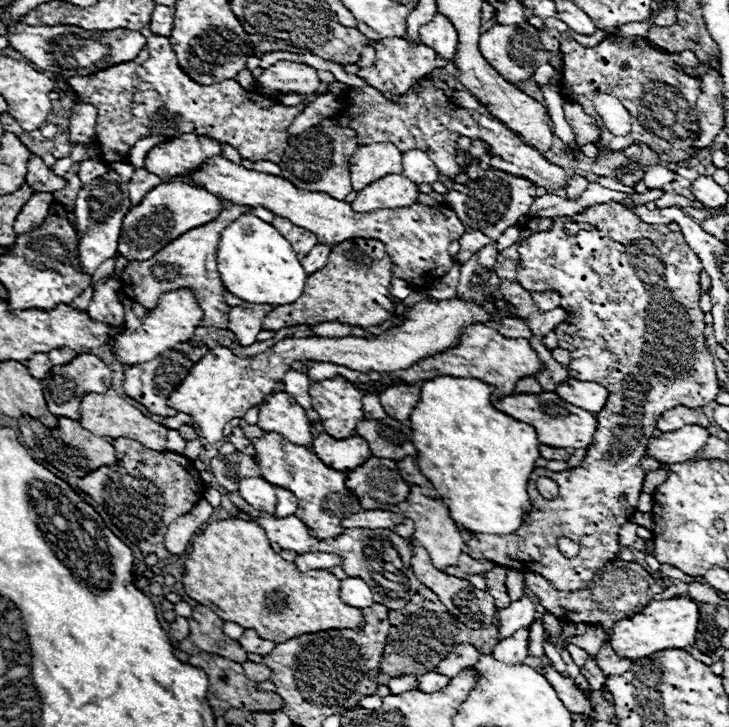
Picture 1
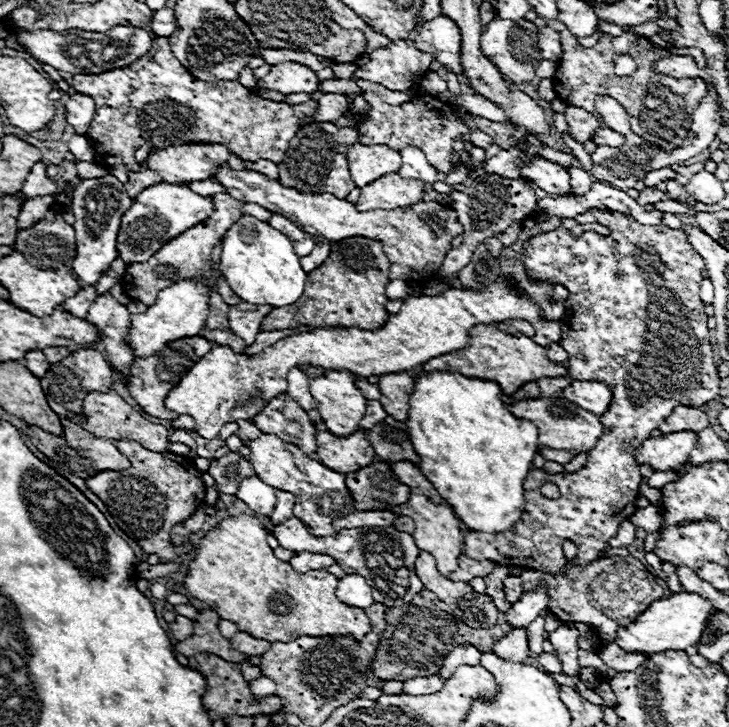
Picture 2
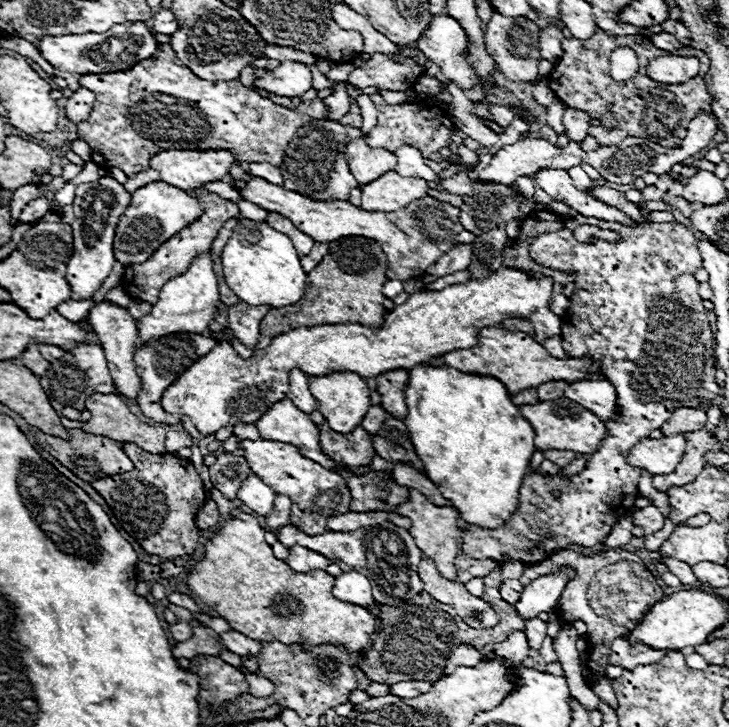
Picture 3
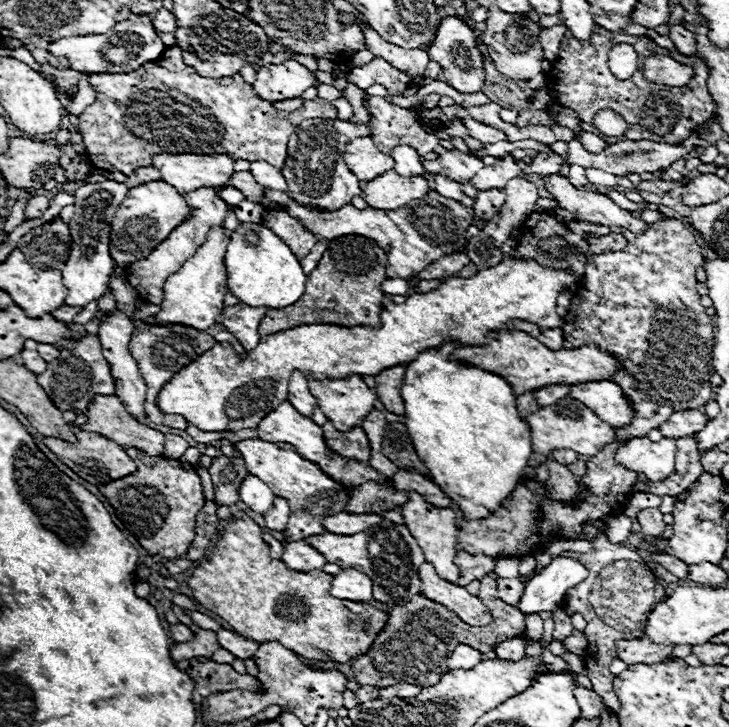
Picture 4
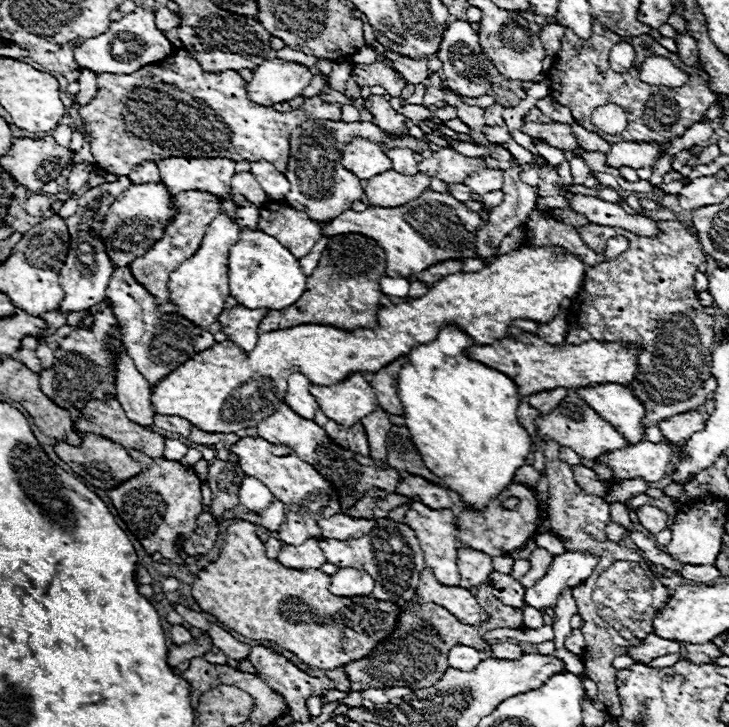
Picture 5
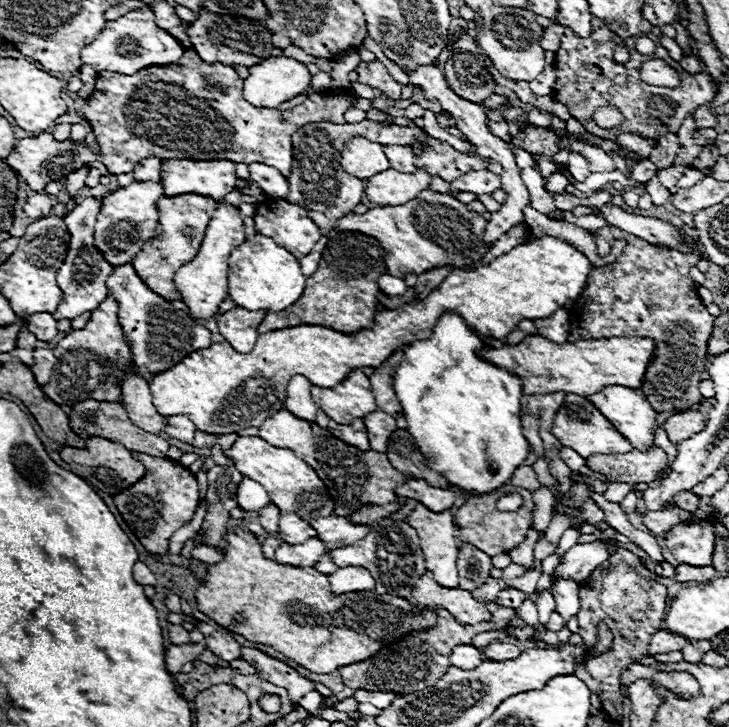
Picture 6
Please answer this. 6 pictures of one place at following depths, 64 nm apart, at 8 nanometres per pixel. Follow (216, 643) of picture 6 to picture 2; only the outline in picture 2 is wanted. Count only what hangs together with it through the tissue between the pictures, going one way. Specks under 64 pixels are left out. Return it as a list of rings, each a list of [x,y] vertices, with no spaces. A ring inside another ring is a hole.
[[[238,632],[236,636],[230,638],[230,644],[234,646],[234,650],[246,654],[246,656],[260,656],[262,652],[268,650],[270,642],[266,640],[258,640],[258,638],[252,638],[250,634],[246,632]]]

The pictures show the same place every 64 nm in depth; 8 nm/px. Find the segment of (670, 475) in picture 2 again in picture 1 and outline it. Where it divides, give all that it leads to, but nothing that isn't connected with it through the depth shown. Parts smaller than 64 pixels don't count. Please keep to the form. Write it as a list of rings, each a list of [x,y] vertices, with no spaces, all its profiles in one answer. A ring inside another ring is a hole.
[[[659,468],[658,470],[648,472],[646,474],[646,480],[644,480],[644,492],[652,492],[652,490],[656,490],[664,480],[666,480],[667,472]]]

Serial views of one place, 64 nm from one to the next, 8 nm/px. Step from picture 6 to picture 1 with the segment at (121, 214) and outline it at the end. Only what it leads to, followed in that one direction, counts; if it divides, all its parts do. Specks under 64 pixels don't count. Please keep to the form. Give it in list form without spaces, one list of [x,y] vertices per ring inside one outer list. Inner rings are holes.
[[[164,182],[162,186],[150,190],[150,194],[142,198],[140,206],[132,206],[124,216],[118,254],[122,254],[126,260],[148,260],[152,258],[152,254],[162,250],[168,242],[172,242],[186,230],[212,222],[220,214],[220,210],[222,204],[214,194],[188,186],[184,182]]]

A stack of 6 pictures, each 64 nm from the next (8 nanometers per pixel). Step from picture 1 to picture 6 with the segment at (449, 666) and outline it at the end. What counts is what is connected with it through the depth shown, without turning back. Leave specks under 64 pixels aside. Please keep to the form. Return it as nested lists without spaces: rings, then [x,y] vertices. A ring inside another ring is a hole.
[[[460,644],[452,650],[452,656],[450,656],[450,662],[452,666],[456,668],[462,668],[462,670],[472,670],[474,666],[480,666],[482,664],[482,652],[474,646],[468,646],[468,644]]]

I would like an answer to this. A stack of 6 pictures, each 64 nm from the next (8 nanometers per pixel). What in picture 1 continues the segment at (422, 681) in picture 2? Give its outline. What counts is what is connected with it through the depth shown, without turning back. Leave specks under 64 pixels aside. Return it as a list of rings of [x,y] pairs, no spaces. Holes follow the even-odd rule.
[[[428,672],[428,674],[418,676],[418,686],[416,686],[416,690],[436,692],[436,690],[442,690],[446,684],[448,684],[448,678],[446,678],[446,676],[442,676],[442,674],[438,674],[438,672]]]

